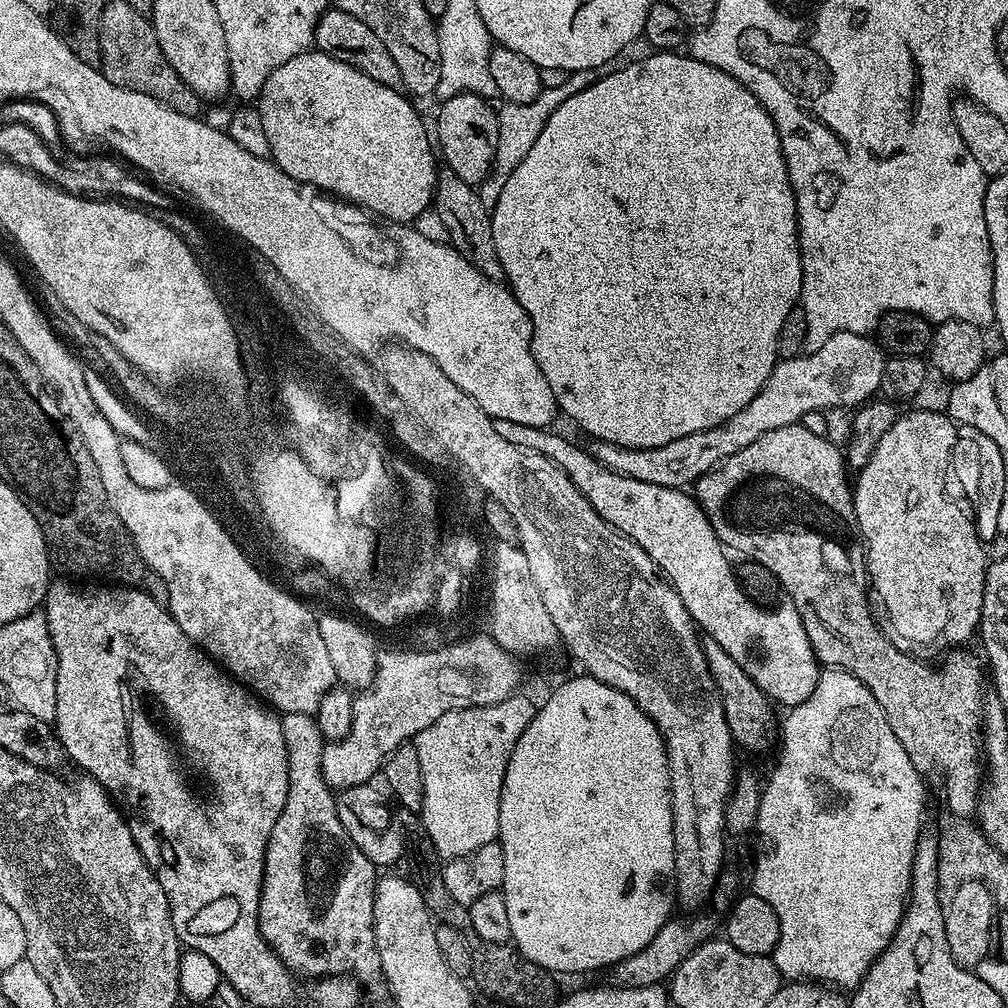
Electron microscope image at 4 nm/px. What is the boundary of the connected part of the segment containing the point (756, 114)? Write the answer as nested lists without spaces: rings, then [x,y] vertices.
[[[653,51],[653,56],[645,60],[636,60],[609,76],[601,75],[586,90],[578,90],[574,98],[566,98],[550,114],[546,126],[542,126],[542,134],[534,142],[534,147],[522,162],[518,162],[518,170],[510,174],[506,186],[502,186],[502,194],[498,194],[498,202],[491,208],[492,229],[494,230],[494,246],[498,246],[498,262],[502,262],[504,280],[507,287],[518,298],[518,302],[526,310],[527,321],[532,330],[532,353],[538,362],[538,370],[546,374],[546,382],[550,382],[550,390],[554,390],[557,409],[564,412],[584,432],[592,435],[593,441],[605,440],[611,444],[625,446],[651,446],[674,442],[674,438],[686,438],[686,434],[698,434],[698,430],[710,430],[710,426],[718,426],[726,418],[734,418],[742,406],[762,390],[766,378],[774,370],[778,359],[776,347],[782,330],[782,322],[786,322],[786,314],[800,303],[802,290],[802,258],[800,256],[800,233],[796,226],[796,199],[792,183],[786,170],[786,158],[782,150],[782,142],[778,138],[776,124],[770,114],[760,105],[758,98],[746,86],[739,84],[734,77],[726,74],[726,70],[718,70],[718,66],[710,66],[706,62],[696,60],[691,54],[679,56],[680,52]]]

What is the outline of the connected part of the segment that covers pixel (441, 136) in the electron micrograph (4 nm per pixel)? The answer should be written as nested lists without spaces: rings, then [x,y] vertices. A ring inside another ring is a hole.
[[[463,92],[439,105],[436,128],[434,124],[434,140],[443,163],[444,160],[448,163],[447,171],[458,174],[462,182],[473,186],[479,186],[488,177],[498,150],[497,109],[488,104],[491,103],[483,96]]]

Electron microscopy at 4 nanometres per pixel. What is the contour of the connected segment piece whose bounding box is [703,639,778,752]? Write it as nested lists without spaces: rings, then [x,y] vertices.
[[[705,639],[703,645],[712,681],[716,684],[716,692],[726,714],[726,724],[730,726],[733,745],[740,747],[741,744],[748,752],[764,752],[771,744],[773,747],[778,740],[778,716],[776,720],[768,697],[752,681],[750,674],[746,674],[746,670],[742,670],[742,666],[738,666],[738,662],[734,662],[734,658],[730,658],[730,654],[718,646],[718,642]]]

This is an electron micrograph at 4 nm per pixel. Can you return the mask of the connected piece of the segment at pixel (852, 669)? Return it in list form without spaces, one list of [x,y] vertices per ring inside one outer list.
[[[802,423],[782,426],[778,430],[770,430],[770,434],[762,434],[762,438],[758,438],[758,442],[750,442],[750,446],[746,446],[746,450],[738,450],[738,454],[726,458],[719,466],[699,476],[694,485],[696,501],[702,506],[706,518],[714,530],[714,534],[720,539],[720,543],[724,545],[729,553],[735,554],[737,552],[738,555],[745,556],[745,561],[760,564],[769,572],[773,581],[776,582],[777,580],[788,591],[787,599],[798,610],[798,614],[804,623],[804,629],[808,631],[810,636],[810,646],[821,665],[824,668],[840,668],[843,672],[854,674],[854,678],[858,678],[858,682],[865,684],[870,690],[870,694],[874,694],[874,702],[878,702],[878,706],[882,706],[882,710],[886,714],[886,722],[890,722],[890,730],[894,730],[894,735],[897,736],[898,742],[902,742],[902,750],[906,750],[906,754],[910,754],[910,762],[914,762],[914,766],[920,771],[925,781],[932,783],[933,780],[934,783],[940,784],[940,792],[944,795],[944,804],[948,807],[947,811],[954,816],[975,817],[976,802],[980,798],[980,785],[986,776],[986,765],[982,759],[981,716],[986,699],[986,691],[984,692],[984,680],[986,684],[985,665],[979,655],[976,657],[972,652],[964,652],[968,650],[952,650],[941,659],[945,660],[937,668],[931,668],[930,665],[923,664],[918,657],[911,656],[911,654],[916,654],[905,650],[903,647],[900,647],[901,649],[895,648],[884,637],[883,630],[876,625],[876,620],[872,617],[871,610],[868,609],[868,592],[870,596],[870,588],[866,583],[868,580],[866,549],[860,539],[860,528],[856,525],[854,502],[852,501],[853,485],[850,483],[850,476],[848,480],[850,468],[846,463],[846,456],[841,445],[839,448],[838,445],[831,444],[829,440],[827,435],[819,436],[814,434]]]

